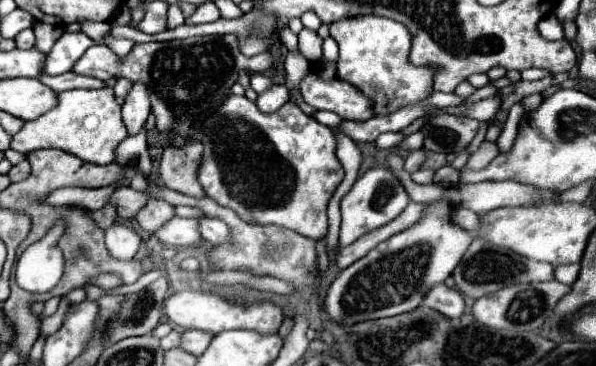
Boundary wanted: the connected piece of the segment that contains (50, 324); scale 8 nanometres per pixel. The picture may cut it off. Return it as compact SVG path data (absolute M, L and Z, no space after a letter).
M63 297L57 312L54 315L42 320L40 335L48 336L54 334L61 327L69 303L70 301L68 301L66 297Z

